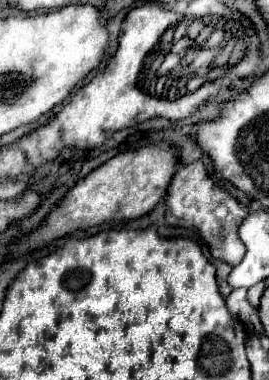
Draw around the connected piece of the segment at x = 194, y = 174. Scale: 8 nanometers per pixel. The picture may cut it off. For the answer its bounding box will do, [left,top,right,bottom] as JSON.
[165,159,249,265]

